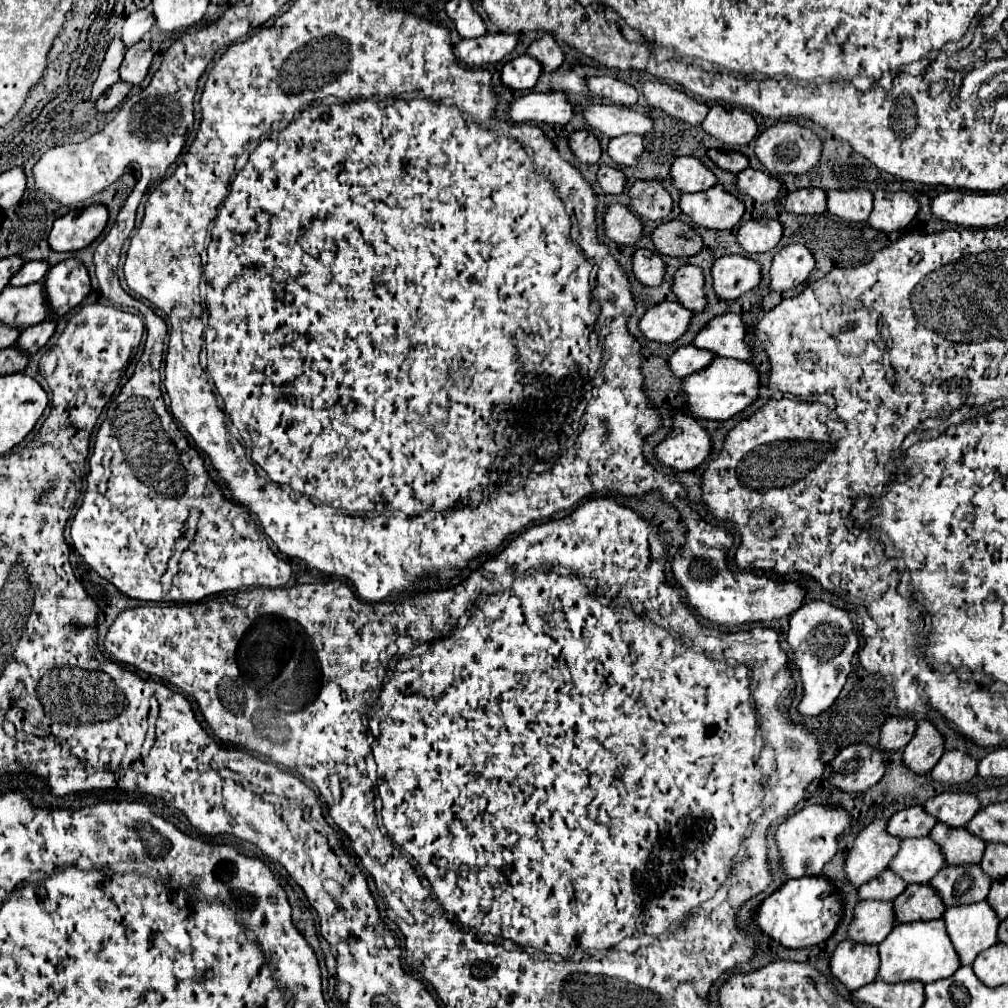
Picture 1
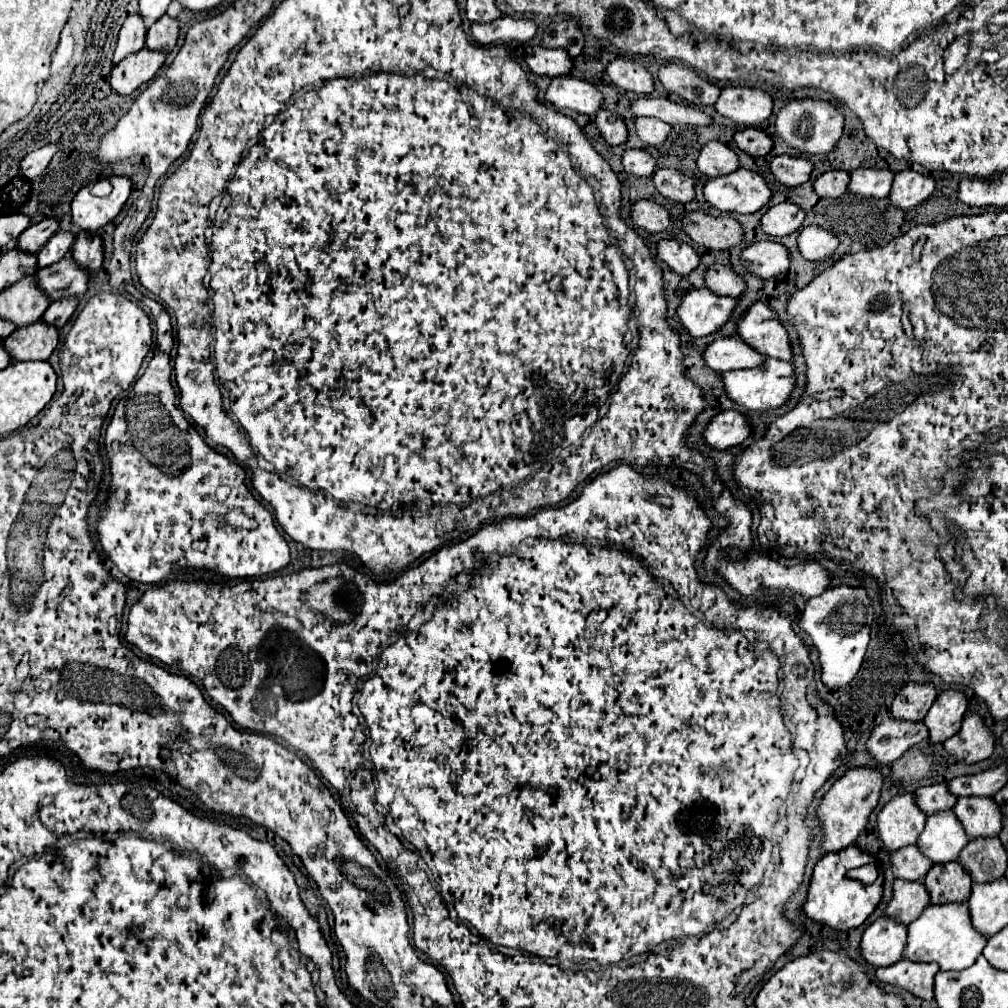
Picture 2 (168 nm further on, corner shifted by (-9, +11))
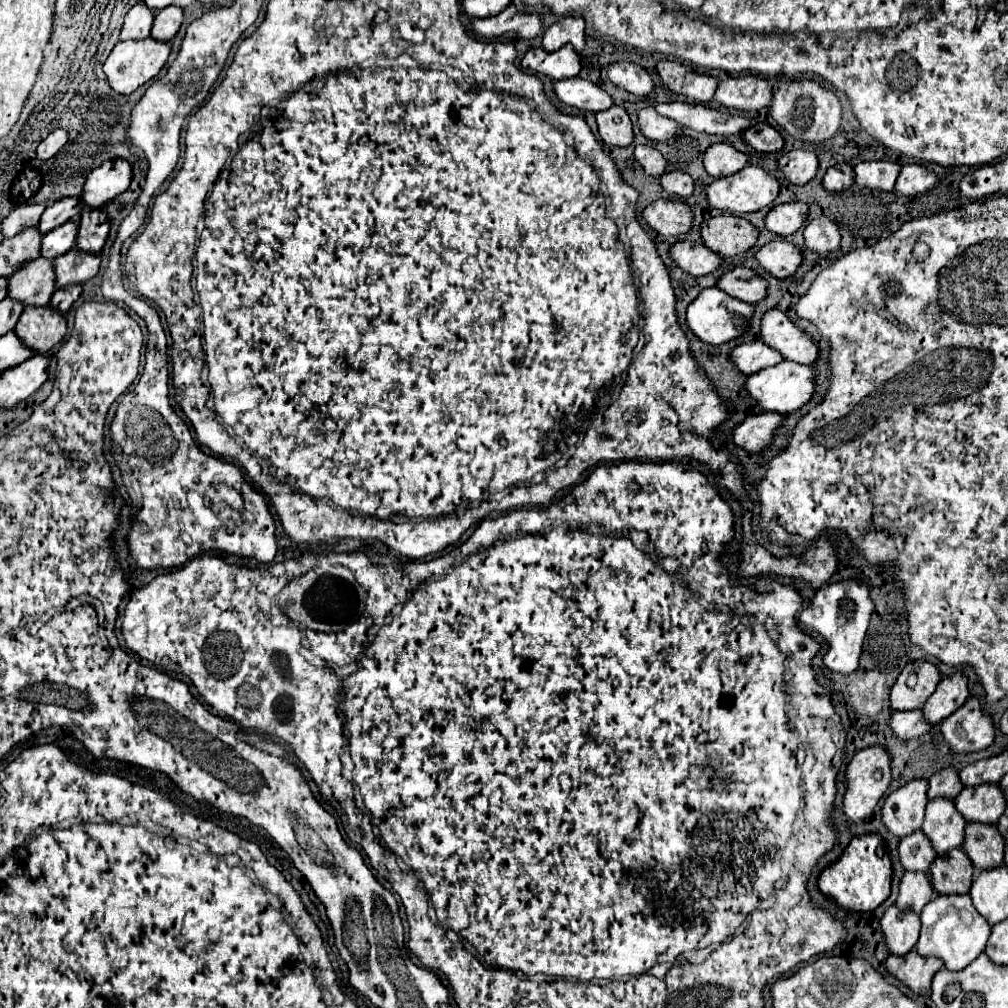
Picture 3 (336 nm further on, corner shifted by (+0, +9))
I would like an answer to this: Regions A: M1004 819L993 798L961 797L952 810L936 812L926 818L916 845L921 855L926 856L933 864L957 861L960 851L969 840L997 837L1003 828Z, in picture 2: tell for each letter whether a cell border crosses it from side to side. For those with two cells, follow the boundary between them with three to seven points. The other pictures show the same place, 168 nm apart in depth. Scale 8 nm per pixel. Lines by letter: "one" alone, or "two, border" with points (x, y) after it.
A: two, border (952, 810), (960, 825), (969, 839)

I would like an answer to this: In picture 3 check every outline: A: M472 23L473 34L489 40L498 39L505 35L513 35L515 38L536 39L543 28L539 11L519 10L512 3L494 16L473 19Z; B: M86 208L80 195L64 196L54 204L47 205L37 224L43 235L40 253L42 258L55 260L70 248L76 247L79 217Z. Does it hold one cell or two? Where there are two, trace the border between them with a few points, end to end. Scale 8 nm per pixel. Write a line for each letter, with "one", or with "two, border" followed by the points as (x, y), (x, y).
A: one
B: two, border (78, 218), (67, 219), (43, 235)

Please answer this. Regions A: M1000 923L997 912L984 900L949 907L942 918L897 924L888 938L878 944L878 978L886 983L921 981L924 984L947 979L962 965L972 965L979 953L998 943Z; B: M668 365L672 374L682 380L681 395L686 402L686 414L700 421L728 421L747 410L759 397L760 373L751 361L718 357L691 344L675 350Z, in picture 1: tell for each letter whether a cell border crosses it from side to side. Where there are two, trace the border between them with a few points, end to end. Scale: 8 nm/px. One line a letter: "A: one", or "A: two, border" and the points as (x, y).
A: two, border (943, 918), (946, 933), (954, 947), (957, 958), (962, 964)
B: two, border (717, 357), (705, 368), (686, 376), (682, 380)

